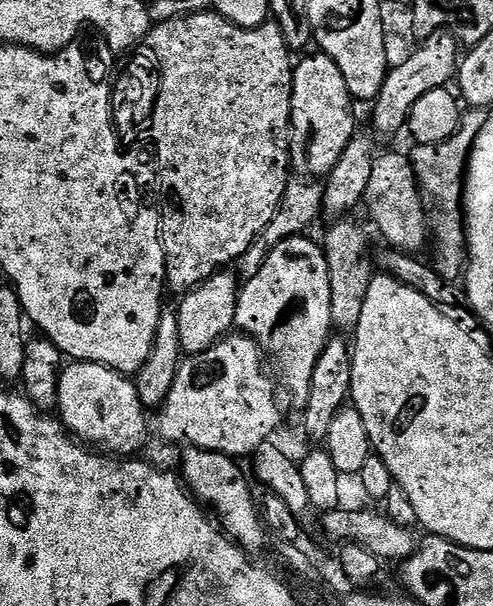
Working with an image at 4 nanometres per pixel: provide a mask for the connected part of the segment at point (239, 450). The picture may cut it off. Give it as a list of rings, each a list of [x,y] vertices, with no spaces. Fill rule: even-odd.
[[[229,334],[210,350],[189,355],[181,363],[174,386],[159,409],[161,434],[176,444],[210,450],[233,458],[251,457],[257,448],[275,437],[272,435],[280,424],[280,404],[276,401],[277,385],[270,372],[268,377],[267,371],[269,372],[266,357],[260,345],[247,334]]]

